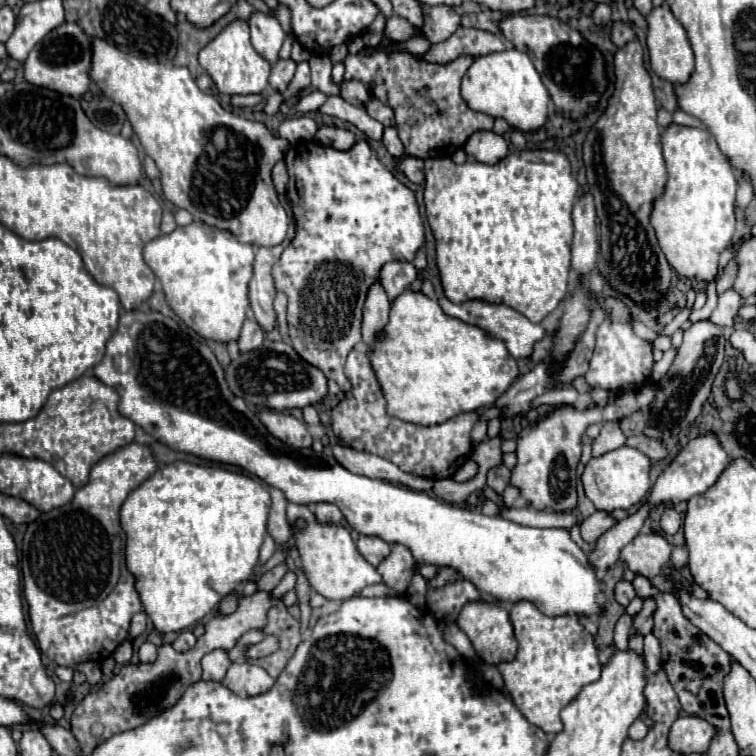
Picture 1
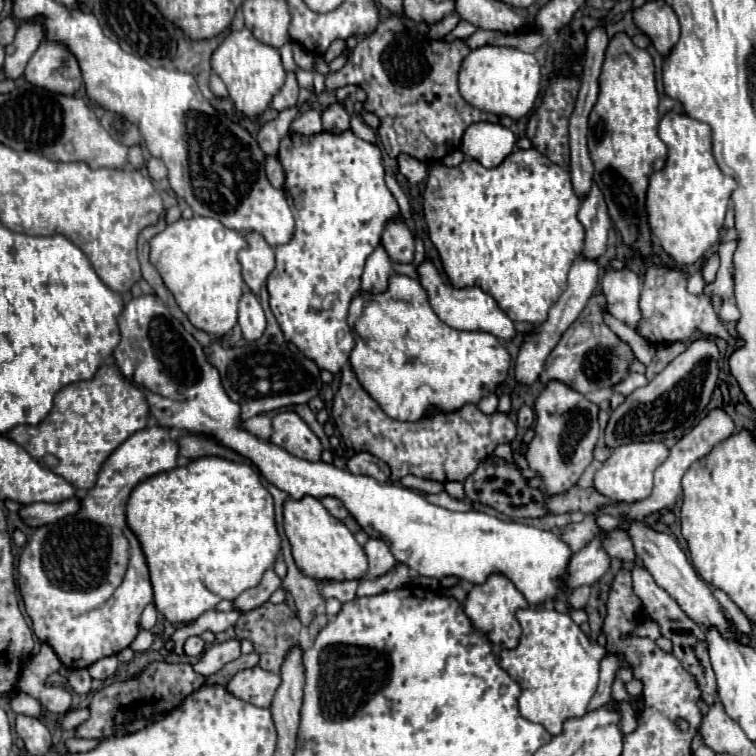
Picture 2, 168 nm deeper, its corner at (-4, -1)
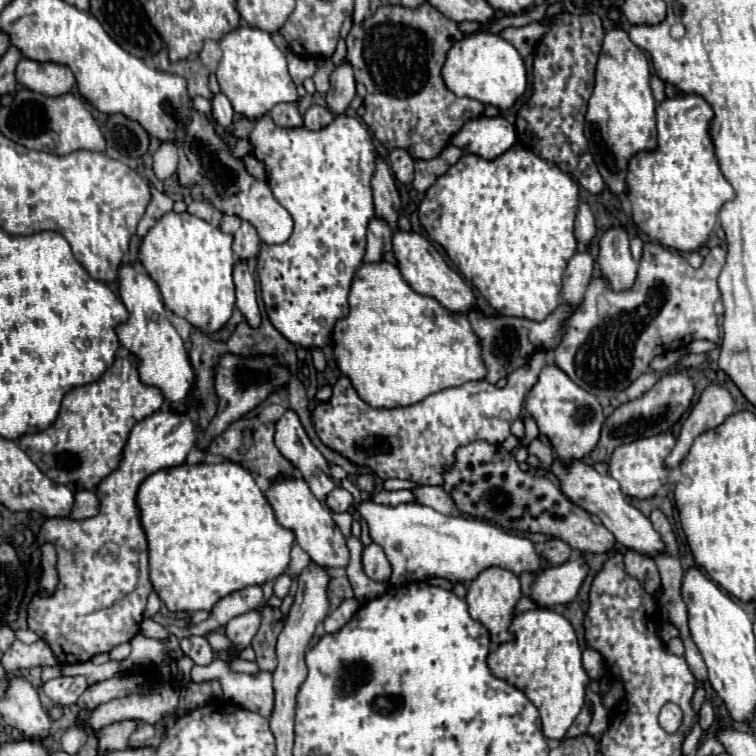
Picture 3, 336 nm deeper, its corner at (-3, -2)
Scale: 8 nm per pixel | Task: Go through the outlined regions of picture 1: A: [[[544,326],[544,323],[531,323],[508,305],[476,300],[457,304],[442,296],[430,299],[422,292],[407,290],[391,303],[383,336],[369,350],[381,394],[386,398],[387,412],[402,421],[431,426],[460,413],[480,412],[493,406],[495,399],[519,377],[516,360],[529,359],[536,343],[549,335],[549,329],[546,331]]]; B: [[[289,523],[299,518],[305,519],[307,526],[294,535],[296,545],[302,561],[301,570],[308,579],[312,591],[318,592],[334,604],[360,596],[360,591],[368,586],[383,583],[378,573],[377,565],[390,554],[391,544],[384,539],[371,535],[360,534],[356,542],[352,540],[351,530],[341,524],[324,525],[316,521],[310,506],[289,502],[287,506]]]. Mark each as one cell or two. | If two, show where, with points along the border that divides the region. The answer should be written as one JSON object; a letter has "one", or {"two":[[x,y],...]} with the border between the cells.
{"A":{"two":[[438,298],[439,306],[447,314],[476,324],[491,336],[499,338],[516,359]]},"B":{"two":[[355,542],[354,544],[359,554],[376,567]]}}

